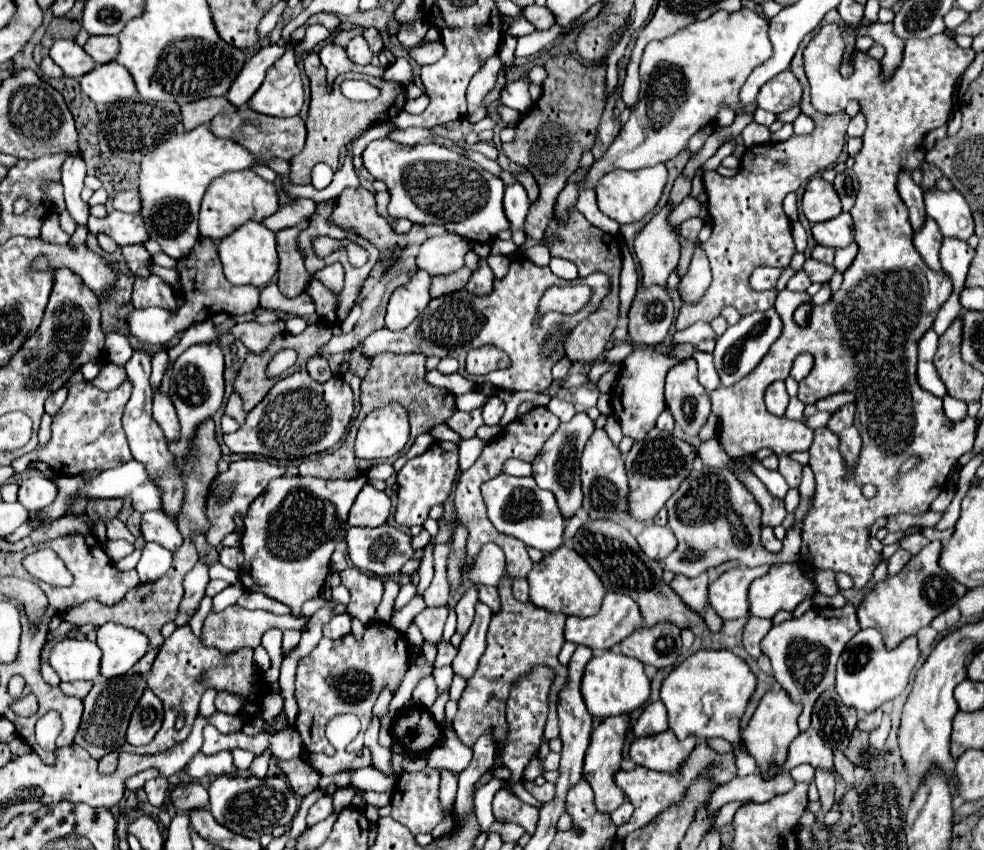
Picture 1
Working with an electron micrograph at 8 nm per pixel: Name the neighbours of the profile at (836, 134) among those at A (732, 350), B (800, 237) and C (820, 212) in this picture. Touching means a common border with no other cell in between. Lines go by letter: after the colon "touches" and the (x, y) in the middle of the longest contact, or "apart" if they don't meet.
A: touches (757, 310)
B: touches (792, 237)
C: touches (810, 179)

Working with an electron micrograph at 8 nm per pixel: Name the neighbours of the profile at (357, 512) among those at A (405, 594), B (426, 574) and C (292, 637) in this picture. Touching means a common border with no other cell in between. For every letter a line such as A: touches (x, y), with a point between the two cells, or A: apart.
A: apart
B: apart
C: apart

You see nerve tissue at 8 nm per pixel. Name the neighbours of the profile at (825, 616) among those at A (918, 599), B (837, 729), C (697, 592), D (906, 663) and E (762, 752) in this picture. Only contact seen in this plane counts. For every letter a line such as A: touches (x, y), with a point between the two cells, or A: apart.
A: touches (857, 618)
B: touches (814, 704)
C: apart
D: touches (840, 656)
E: touches (793, 701)

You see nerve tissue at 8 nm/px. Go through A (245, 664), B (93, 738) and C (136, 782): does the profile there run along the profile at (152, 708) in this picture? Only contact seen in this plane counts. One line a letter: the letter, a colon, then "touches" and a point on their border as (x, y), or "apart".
A: touches (162, 706)
B: touches (132, 712)
C: apart

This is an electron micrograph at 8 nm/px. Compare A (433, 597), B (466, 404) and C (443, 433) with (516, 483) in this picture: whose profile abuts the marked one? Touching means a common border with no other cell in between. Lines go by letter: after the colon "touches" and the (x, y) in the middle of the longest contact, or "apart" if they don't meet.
A: apart
B: apart
C: apart

